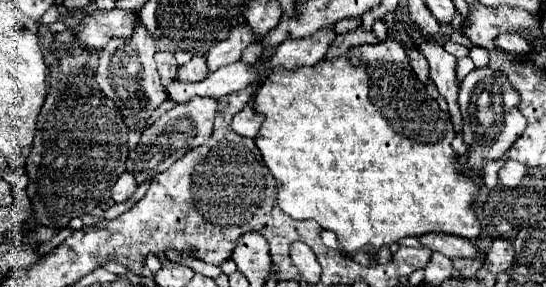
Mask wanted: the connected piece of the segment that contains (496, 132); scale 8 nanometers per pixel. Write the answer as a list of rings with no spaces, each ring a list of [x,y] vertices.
[[[490,67],[474,69],[466,75],[460,85],[458,95],[460,113],[464,119],[462,125],[462,139],[468,145],[468,153],[464,155],[464,169],[466,173],[484,175],[484,165],[488,161],[502,159],[504,153],[514,145],[514,141],[522,135],[526,127],[526,119],[516,111],[516,91],[508,87],[508,79],[500,73],[492,71]]]

